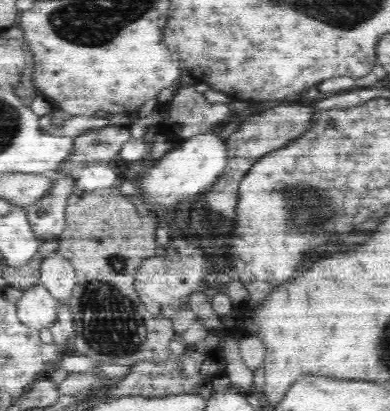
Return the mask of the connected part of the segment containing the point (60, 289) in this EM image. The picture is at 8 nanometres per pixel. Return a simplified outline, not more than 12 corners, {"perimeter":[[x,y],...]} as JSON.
{"perimeter":[[58,248],[40,260],[41,284],[68,299],[75,266]]}

